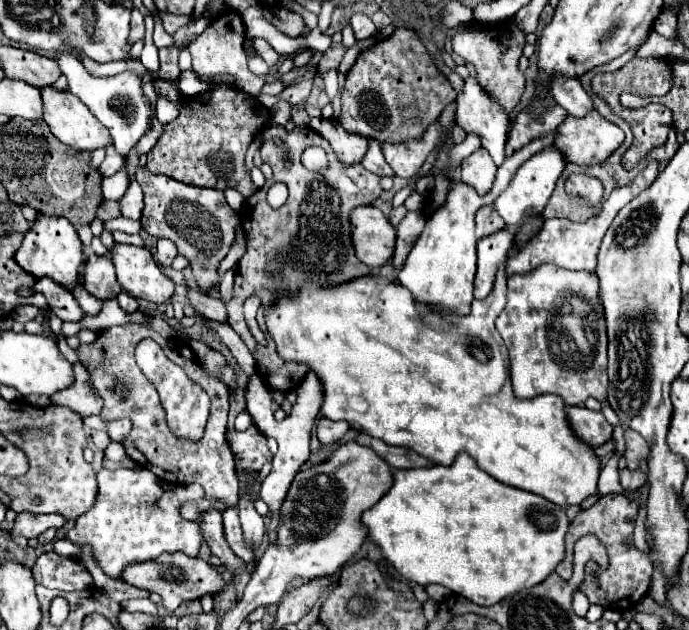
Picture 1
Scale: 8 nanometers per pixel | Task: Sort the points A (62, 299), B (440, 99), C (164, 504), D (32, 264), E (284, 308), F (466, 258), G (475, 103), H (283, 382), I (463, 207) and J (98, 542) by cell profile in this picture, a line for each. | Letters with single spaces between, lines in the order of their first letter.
A
B
C J
D
E
F I
G
H

